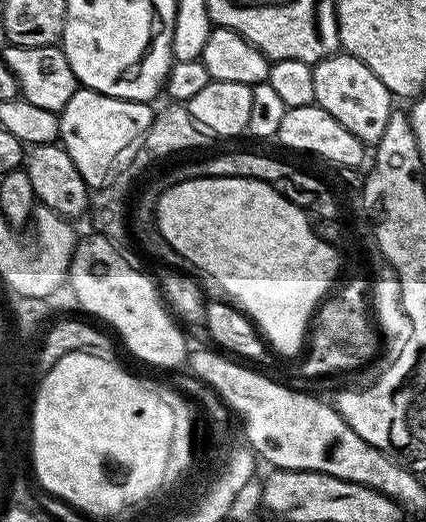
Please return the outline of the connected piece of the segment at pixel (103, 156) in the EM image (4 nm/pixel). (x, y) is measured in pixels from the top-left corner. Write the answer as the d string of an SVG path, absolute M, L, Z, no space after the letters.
M82 86L75 91L73 98L69 98L69 102L65 102L63 109L57 113L58 143L63 145L69 158L73 158L73 166L77 166L77 174L81 174L88 189L102 189L108 183L107 175L118 162L119 155L146 134L155 121L156 109L151 107L150 103L141 100L113 98Z

